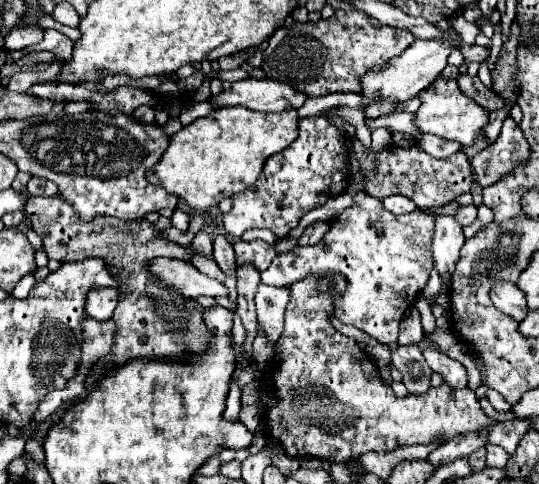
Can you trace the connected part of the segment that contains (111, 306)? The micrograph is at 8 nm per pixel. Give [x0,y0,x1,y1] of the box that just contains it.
[85,288,119,320]

